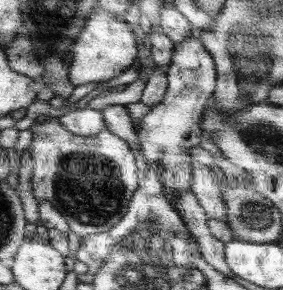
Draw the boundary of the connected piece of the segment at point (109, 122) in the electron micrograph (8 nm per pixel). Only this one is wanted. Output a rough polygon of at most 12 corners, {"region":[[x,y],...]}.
{"region":[[124,105],[106,106],[107,129],[141,153],[138,130]]}

